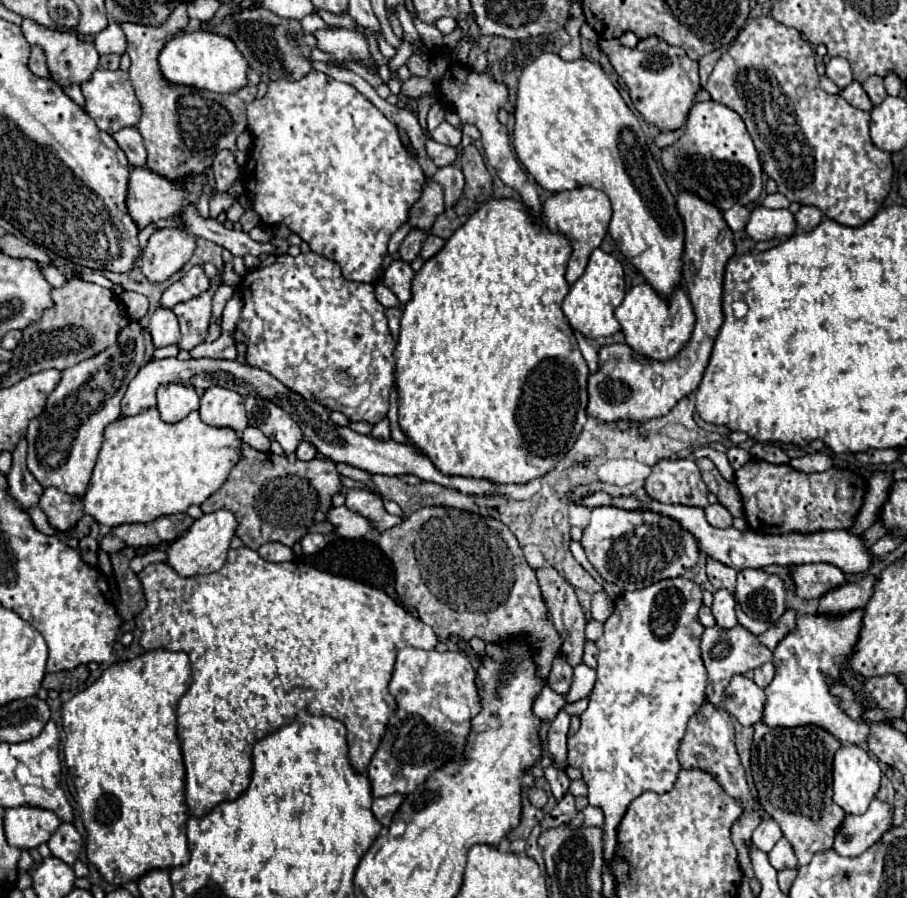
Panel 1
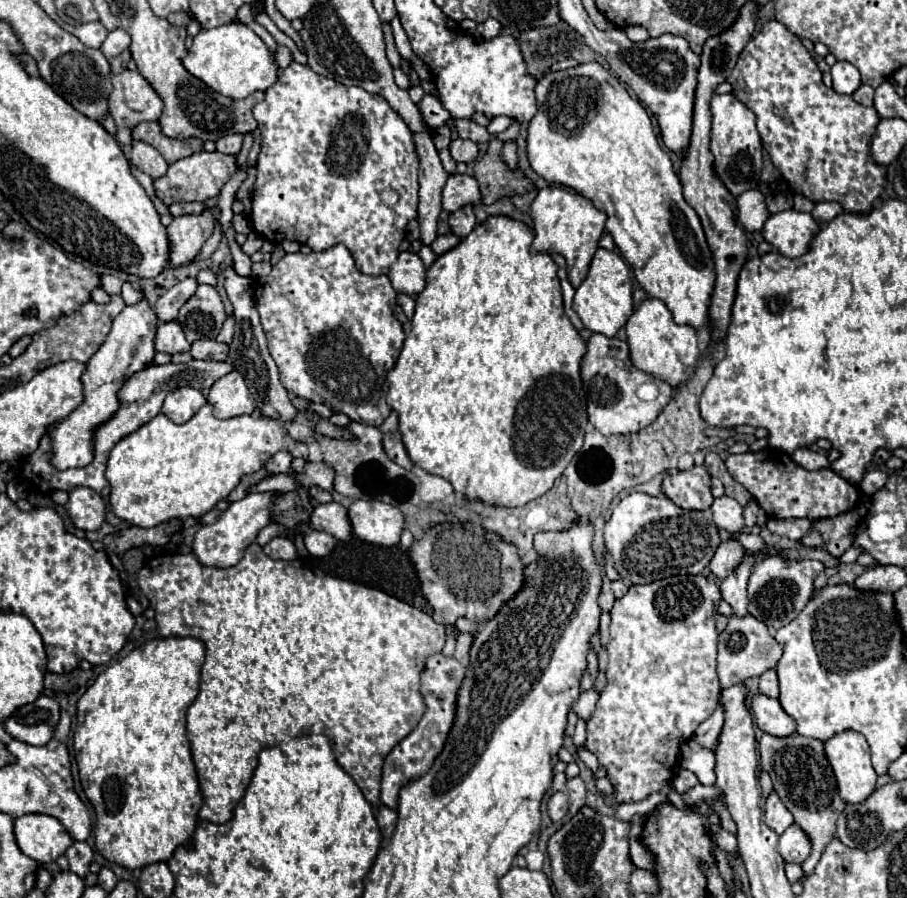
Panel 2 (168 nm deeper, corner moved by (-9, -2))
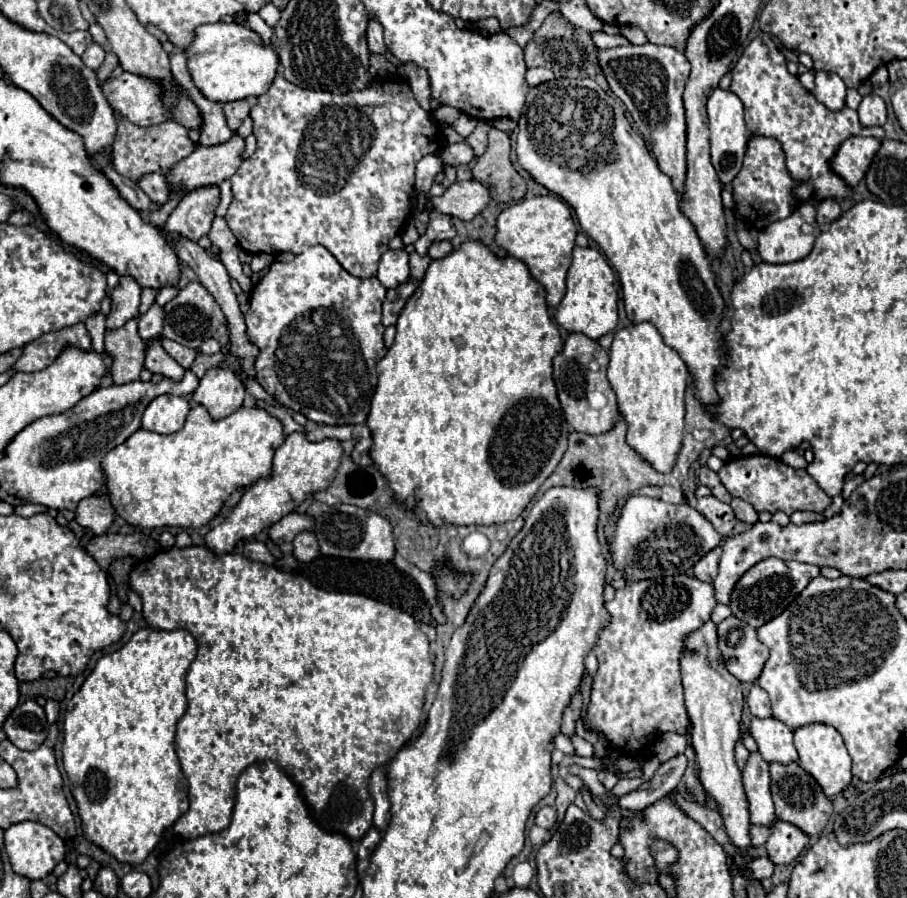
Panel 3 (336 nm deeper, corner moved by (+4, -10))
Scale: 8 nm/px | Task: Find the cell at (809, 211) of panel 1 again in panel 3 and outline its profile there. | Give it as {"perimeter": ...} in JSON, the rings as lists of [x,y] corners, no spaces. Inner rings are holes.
{"perimeter":[[[822,199],[820,205],[818,205],[818,221],[820,223],[822,221],[832,223],[832,221],[836,221],[840,217],[840,213],[842,213],[842,209],[834,199]]]}

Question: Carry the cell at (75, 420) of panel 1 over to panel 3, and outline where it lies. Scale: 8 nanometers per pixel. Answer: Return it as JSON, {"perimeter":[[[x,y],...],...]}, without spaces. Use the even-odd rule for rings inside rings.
{"perimeter":[[[124,275],[120,277],[116,289],[110,293],[110,299],[112,299],[112,311],[106,319],[106,327],[108,329],[116,329],[116,327],[122,327],[128,319],[136,317],[138,315],[138,305],[140,305],[140,285]]]}

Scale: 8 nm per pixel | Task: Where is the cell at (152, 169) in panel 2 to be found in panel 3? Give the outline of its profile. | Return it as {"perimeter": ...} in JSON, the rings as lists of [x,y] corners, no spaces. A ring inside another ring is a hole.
{"perimeter":[[[150,173],[150,175],[144,175],[140,179],[140,189],[158,205],[164,205],[170,197],[170,189],[168,189],[168,183],[164,183],[166,179],[158,173]]]}

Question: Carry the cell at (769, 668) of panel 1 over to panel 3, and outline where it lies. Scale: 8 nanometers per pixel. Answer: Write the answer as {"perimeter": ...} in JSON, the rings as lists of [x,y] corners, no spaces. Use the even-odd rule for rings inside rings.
{"perimeter":[[[756,683],[752,687],[752,691],[748,693],[748,707],[750,707],[750,713],[754,717],[760,717],[760,719],[766,719],[766,717],[772,717],[772,711],[770,711],[770,699],[768,699],[768,693]]]}

